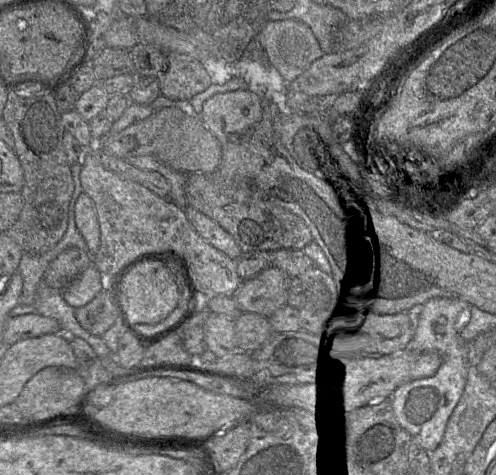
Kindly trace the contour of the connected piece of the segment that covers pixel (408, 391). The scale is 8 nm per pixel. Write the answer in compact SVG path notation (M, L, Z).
M435 297L423 305L411 308L414 312L415 330L405 349L438 352L442 364L435 375L396 388L390 401L400 426L428 452L434 451L441 443L449 417L460 400L467 381L468 367L472 360L469 345L461 337L461 330L470 320L470 306L460 299Z

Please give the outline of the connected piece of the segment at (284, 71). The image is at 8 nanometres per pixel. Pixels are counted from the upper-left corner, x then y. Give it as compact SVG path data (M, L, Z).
M299 20L268 21L255 39L264 50L268 62L287 83L293 82L324 55L312 30Z

